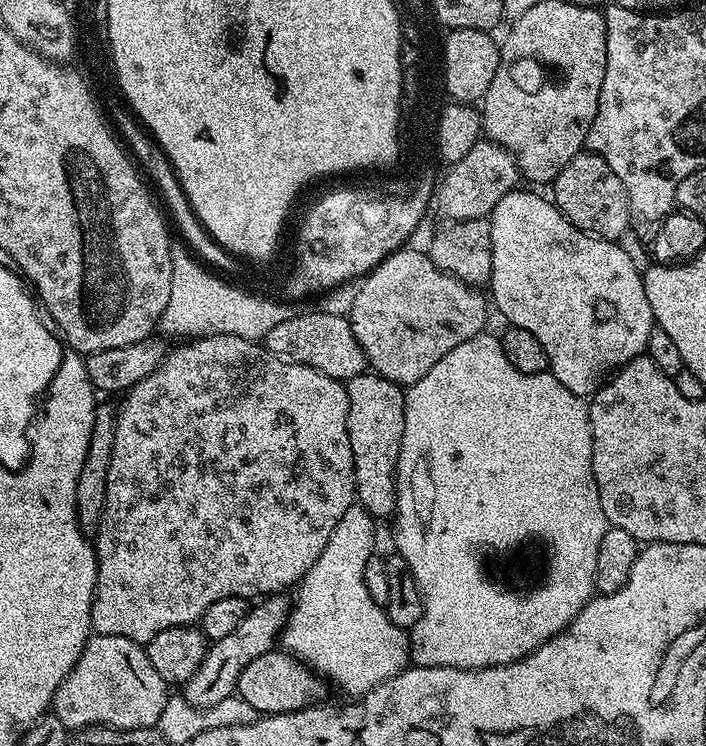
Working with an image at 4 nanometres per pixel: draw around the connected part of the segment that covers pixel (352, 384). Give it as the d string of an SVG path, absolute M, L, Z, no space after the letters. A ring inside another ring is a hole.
M366 370L346 382L348 437L354 458L355 499L374 518L391 517L396 511L396 463L404 433L404 393L399 384Z

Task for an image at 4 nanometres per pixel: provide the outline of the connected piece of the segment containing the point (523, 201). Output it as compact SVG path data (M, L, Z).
M513 190L506 193L497 202L497 205L494 206L488 220L490 242L492 243L491 303L494 305L495 311L497 308L508 319L507 323L511 327L530 330L530 334L534 334L534 338L538 338L538 342L542 342L542 350L546 350L546 354L548 355L548 366L551 376L558 378L558 382L562 382L562 386L566 386L566 390L570 390L574 394L585 398L591 397L602 387L609 374L615 373L617 370L623 368L624 365L629 364L630 361L635 360L648 347L650 330L654 326L654 321L652 319L652 311L650 310L650 301L646 298L644 277L641 272L634 268L629 255L626 254L624 249L620 248L619 243L603 239L599 236L591 236L589 232L578 230L557 210L555 203L547 195L544 195L544 197L539 196L536 192L520 191Z

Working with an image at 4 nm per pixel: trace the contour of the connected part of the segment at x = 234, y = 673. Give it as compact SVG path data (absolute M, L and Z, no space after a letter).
M273 594L261 599L257 603L260 605L257 608L255 605L246 614L246 618L242 618L242 626L238 626L238 630L234 630L234 634L226 634L226 638L215 641L209 647L208 652L204 655L202 666L198 666L194 678L190 678L182 686L185 698L190 703L197 704L200 707L197 709L210 709L226 697L233 695L236 692L236 679L240 677L242 670L246 670L246 666L250 666L250 662L254 662L254 658L273 651L277 647L287 625L290 611L290 600L289 597L288 600L286 597L287 595L284 594Z

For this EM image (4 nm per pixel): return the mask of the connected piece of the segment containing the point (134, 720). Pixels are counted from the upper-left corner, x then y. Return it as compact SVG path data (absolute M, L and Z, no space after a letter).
M93 634L70 674L58 686L50 708L68 730L93 726L151 728L165 715L168 691L169 685L154 670L151 655L141 645L130 638Z

